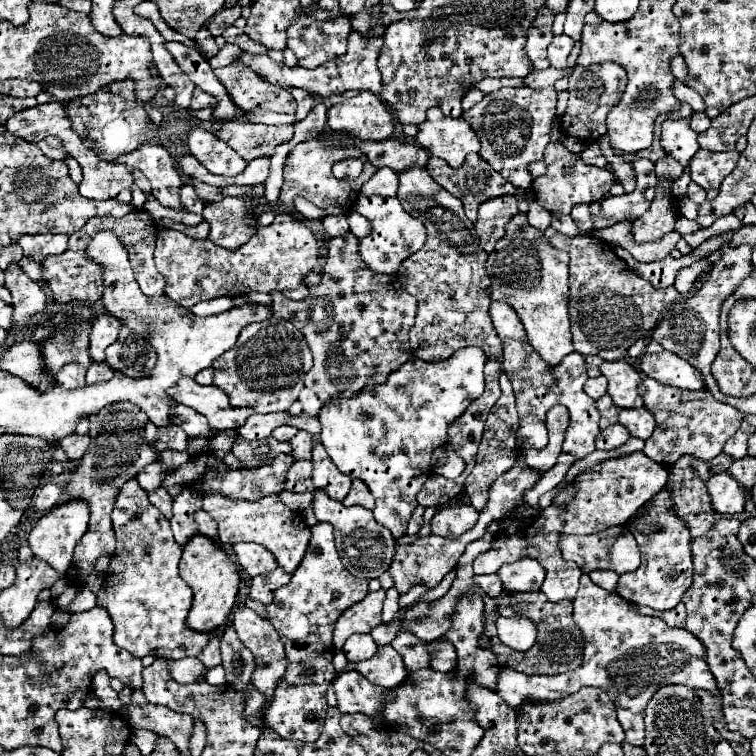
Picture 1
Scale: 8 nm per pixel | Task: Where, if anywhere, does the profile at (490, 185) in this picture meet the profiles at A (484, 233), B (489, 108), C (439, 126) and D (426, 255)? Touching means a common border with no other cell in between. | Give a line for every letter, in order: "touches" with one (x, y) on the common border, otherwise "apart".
A: touches (479, 206)
B: touches (497, 172)
C: touches (448, 164)
D: touches (449, 193)

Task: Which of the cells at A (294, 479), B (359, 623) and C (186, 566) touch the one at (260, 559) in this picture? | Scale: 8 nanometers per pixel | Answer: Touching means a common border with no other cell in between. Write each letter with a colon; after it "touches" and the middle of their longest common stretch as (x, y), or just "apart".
A: apart
B: apart
C: touches (235, 562)

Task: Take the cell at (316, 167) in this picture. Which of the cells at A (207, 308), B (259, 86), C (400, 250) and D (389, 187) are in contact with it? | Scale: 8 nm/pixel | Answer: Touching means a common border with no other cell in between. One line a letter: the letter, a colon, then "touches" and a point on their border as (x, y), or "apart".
A: apart
B: apart
C: touches (355, 202)
D: touches (367, 180)

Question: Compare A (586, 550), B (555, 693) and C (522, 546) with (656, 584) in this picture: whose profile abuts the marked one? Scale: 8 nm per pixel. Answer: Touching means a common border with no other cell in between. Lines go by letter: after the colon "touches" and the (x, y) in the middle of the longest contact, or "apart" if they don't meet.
A: touches (638, 548)
B: touches (624, 598)
C: touches (643, 505)

